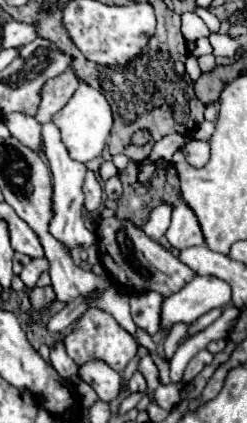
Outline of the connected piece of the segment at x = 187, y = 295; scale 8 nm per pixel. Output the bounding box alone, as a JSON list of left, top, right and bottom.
[161,277,231,331]

